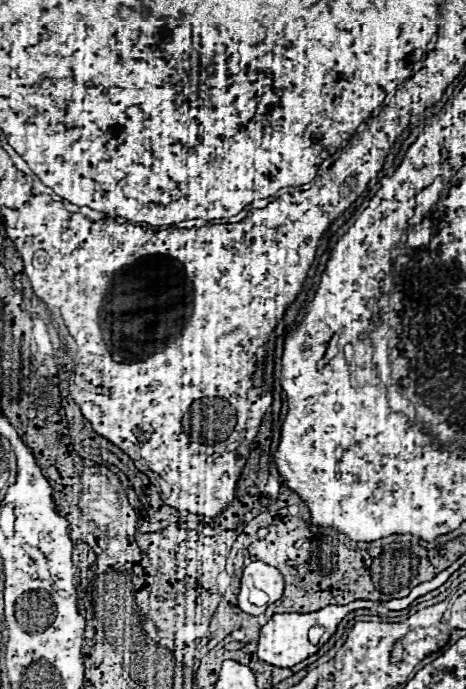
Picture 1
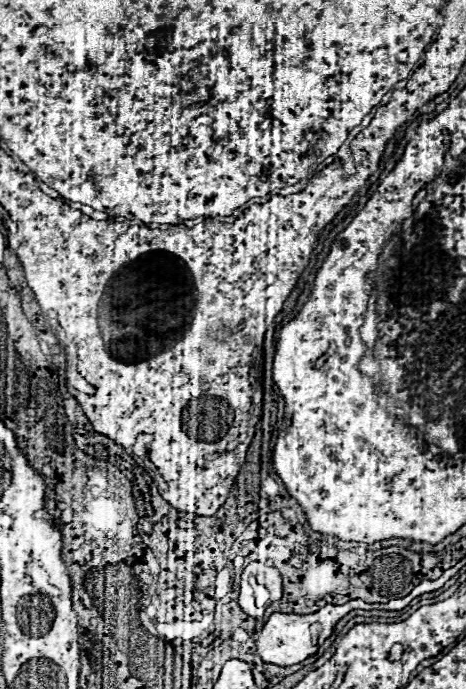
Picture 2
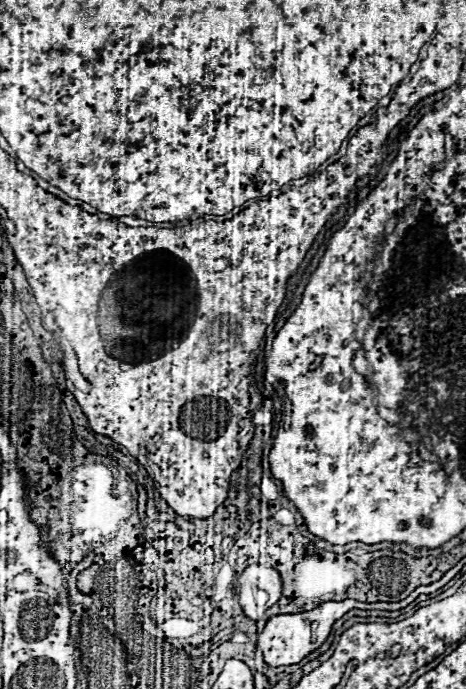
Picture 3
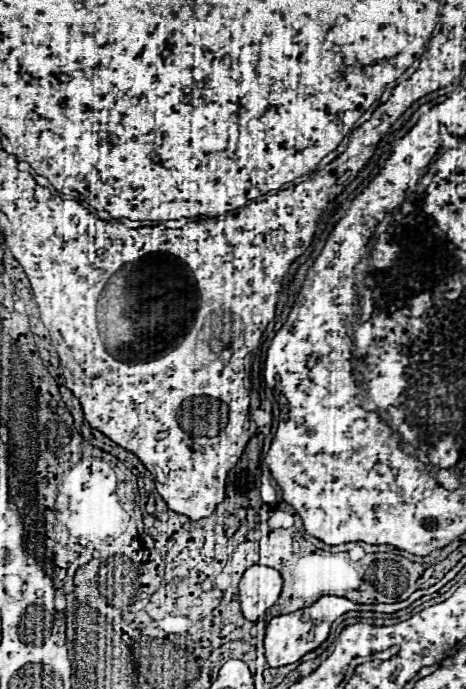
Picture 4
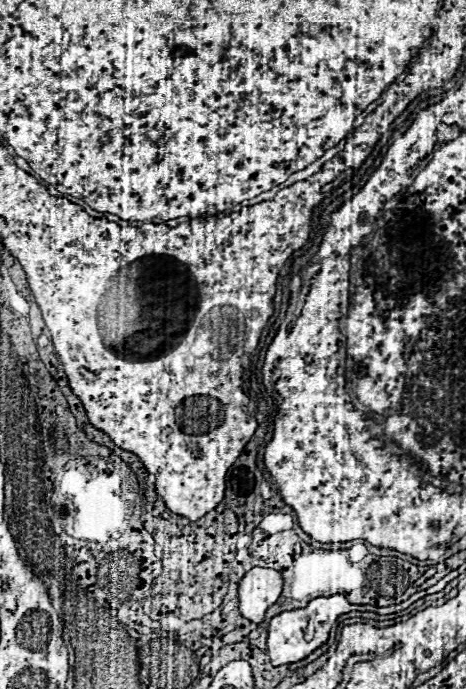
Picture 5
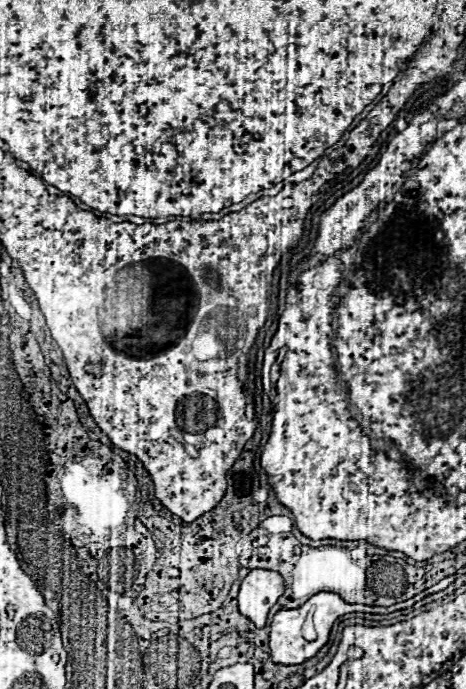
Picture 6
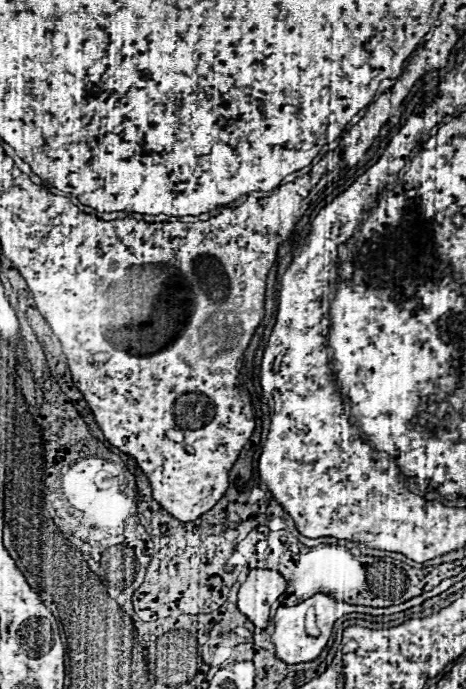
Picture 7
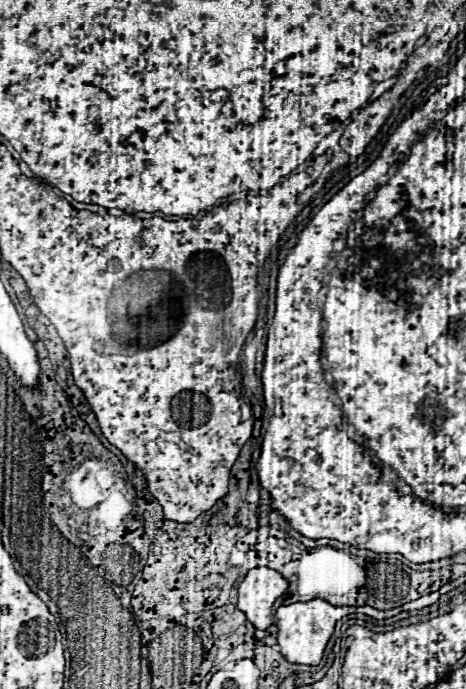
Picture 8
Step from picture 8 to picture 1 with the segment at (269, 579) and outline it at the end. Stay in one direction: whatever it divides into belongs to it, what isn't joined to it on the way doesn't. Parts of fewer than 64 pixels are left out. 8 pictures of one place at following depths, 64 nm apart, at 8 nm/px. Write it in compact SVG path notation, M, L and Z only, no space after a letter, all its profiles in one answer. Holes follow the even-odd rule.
M252 562L244 568L242 586L238 594L238 607L250 616L260 616L264 610L282 598L284 576L278 568L266 562Z

